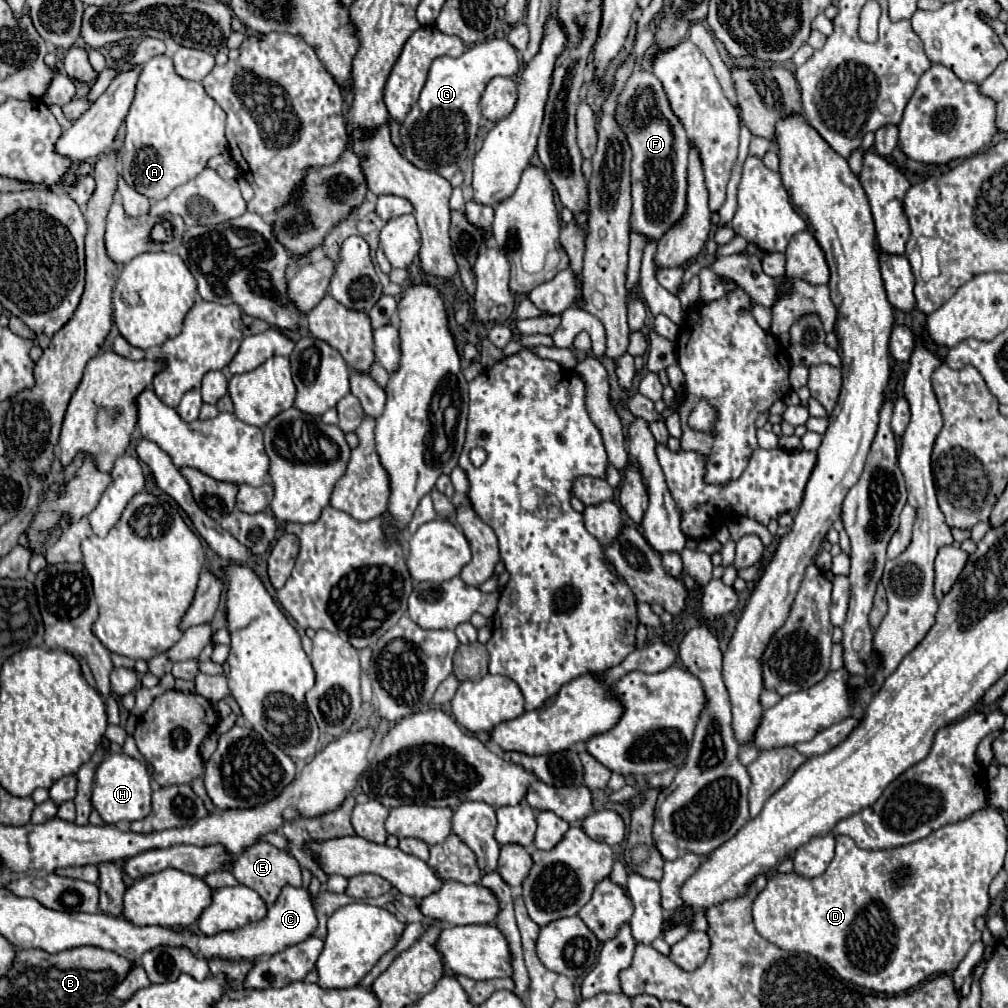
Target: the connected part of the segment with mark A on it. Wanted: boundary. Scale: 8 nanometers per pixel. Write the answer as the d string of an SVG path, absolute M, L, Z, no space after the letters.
M154 56L142 66L136 96L124 124L122 176L126 184L150 200L166 198L176 186L196 178L212 156L228 150L224 124L224 110L208 96L202 82L180 78L172 58Z

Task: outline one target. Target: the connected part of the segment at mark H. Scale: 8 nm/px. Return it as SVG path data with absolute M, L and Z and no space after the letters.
M124 752L120 754L108 754L96 768L94 774L94 788L92 788L92 806L104 820L104 824L116 824L122 820L134 822L142 820L144 816L150 814L150 798L152 798L152 788L150 788L150 774L146 766Z

